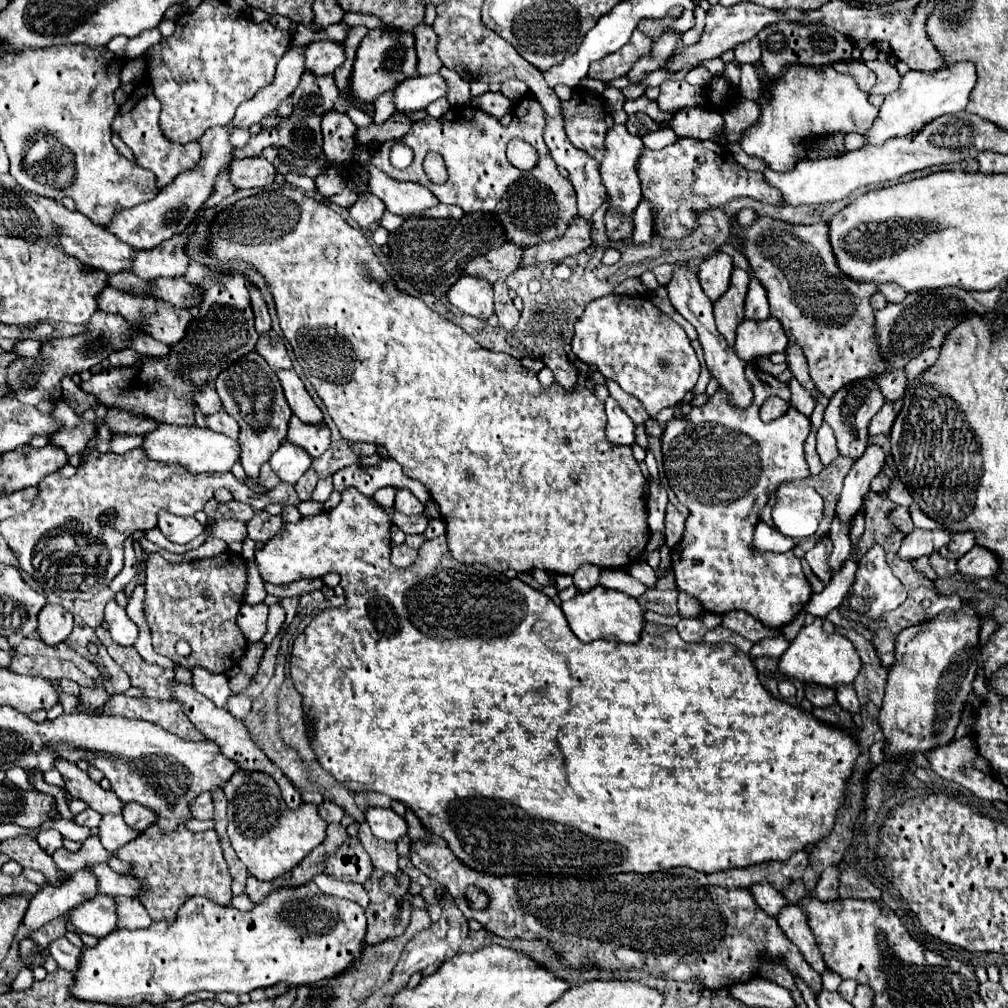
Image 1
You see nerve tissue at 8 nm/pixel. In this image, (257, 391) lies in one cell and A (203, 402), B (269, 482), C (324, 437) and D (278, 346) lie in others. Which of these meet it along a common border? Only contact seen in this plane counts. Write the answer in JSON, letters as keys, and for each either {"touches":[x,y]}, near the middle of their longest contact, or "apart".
{"A":{"touches":[217,394]},"B":{"touches":[259,471]},"C":{"touches":[288,427]},"D":{"touches":[265,360]}}

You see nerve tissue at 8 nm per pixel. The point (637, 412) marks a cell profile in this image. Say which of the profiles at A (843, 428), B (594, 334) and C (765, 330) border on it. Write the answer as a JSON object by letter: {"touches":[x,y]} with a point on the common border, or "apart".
{"A":"apart","B":{"touches":[631,395]},"C":"apart"}

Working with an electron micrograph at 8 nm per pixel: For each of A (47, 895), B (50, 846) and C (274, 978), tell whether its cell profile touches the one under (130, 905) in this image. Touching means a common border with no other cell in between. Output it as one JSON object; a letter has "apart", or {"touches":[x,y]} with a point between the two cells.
{"A":"apart","B":"apart","C":{"touches":[135,928]}}

